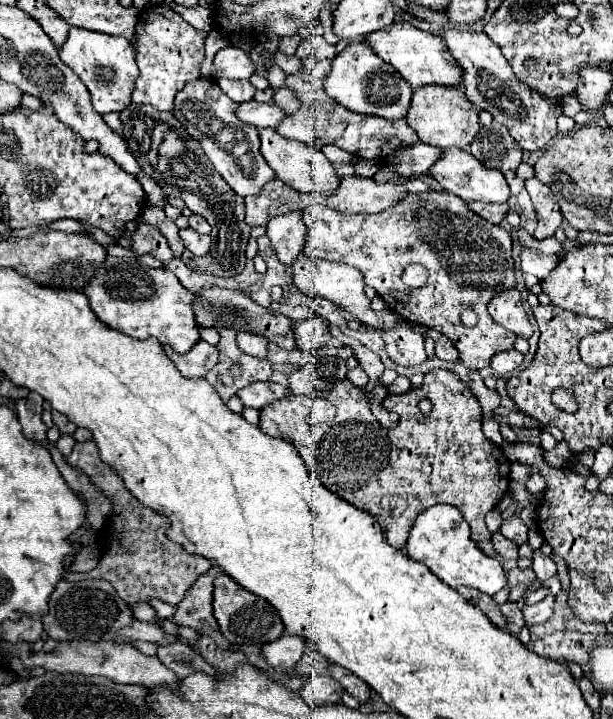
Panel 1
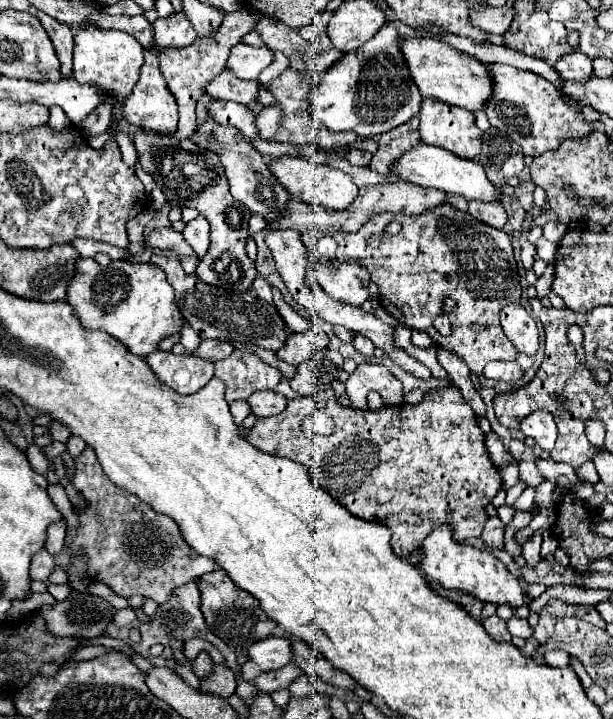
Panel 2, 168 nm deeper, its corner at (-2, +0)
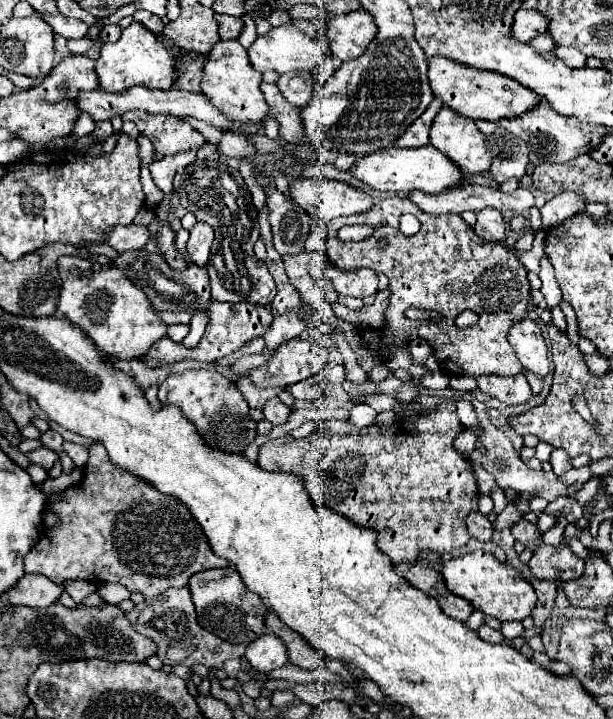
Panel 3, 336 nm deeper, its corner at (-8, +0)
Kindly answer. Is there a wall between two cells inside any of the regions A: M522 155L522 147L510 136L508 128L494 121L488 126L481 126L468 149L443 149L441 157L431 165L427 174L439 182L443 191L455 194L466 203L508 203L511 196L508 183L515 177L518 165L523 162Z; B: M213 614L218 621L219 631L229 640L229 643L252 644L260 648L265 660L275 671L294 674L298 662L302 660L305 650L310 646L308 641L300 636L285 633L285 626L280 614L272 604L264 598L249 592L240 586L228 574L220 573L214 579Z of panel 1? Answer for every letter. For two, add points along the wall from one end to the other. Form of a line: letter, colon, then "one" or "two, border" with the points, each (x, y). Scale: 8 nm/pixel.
A: two, border (467, 150), (486, 167), (501, 171), (508, 182)
B: two, border (284, 632), (280, 637), (265, 643), (260, 648)

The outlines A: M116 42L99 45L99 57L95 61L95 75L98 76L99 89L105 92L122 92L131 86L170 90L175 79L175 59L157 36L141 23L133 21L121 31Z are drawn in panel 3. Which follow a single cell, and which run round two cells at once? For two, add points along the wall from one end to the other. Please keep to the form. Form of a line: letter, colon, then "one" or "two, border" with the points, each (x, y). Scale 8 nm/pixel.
A: one

